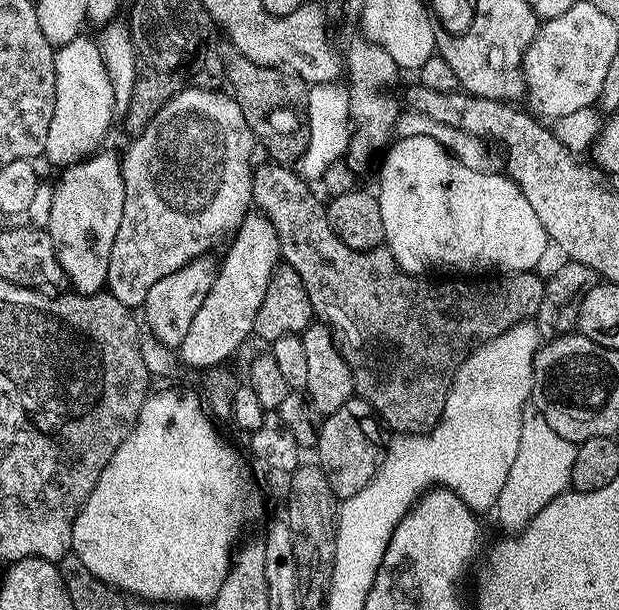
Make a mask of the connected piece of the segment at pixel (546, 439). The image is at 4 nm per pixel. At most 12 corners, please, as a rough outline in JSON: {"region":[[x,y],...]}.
{"region":[[540,411],[522,416],[520,446],[496,515],[521,532],[571,489],[575,443]]}

